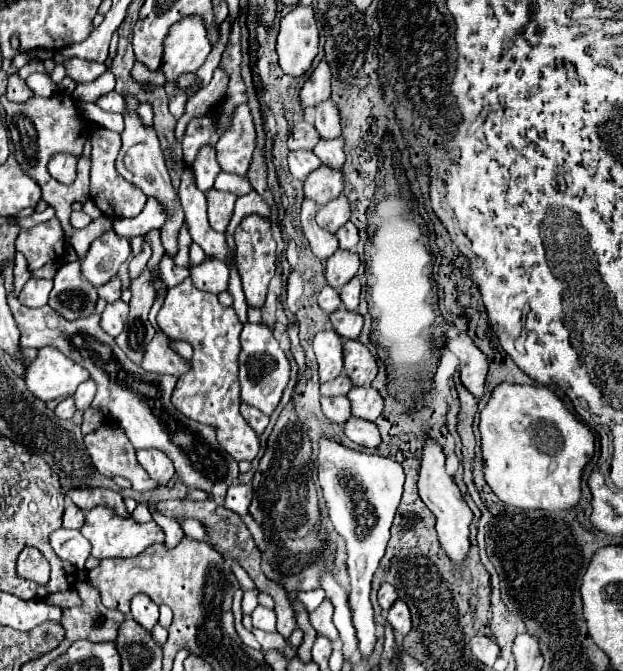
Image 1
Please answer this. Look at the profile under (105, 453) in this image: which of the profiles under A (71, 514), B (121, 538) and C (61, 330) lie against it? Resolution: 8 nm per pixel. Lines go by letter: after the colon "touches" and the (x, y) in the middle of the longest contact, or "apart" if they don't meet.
A: apart
B: apart
C: touches (124, 431)

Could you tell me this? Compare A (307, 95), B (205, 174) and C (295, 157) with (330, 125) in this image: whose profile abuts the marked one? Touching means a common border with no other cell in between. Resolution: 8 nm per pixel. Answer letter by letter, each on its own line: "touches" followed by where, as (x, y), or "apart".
A: touches (322, 102)
B: apart
C: apart

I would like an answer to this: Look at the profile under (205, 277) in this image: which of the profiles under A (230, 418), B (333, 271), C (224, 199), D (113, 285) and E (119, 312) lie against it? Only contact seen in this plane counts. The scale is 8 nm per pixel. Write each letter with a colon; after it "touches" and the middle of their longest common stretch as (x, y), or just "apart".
A: touches (200, 288)
B: apart
C: apart
D: apart
E: apart

